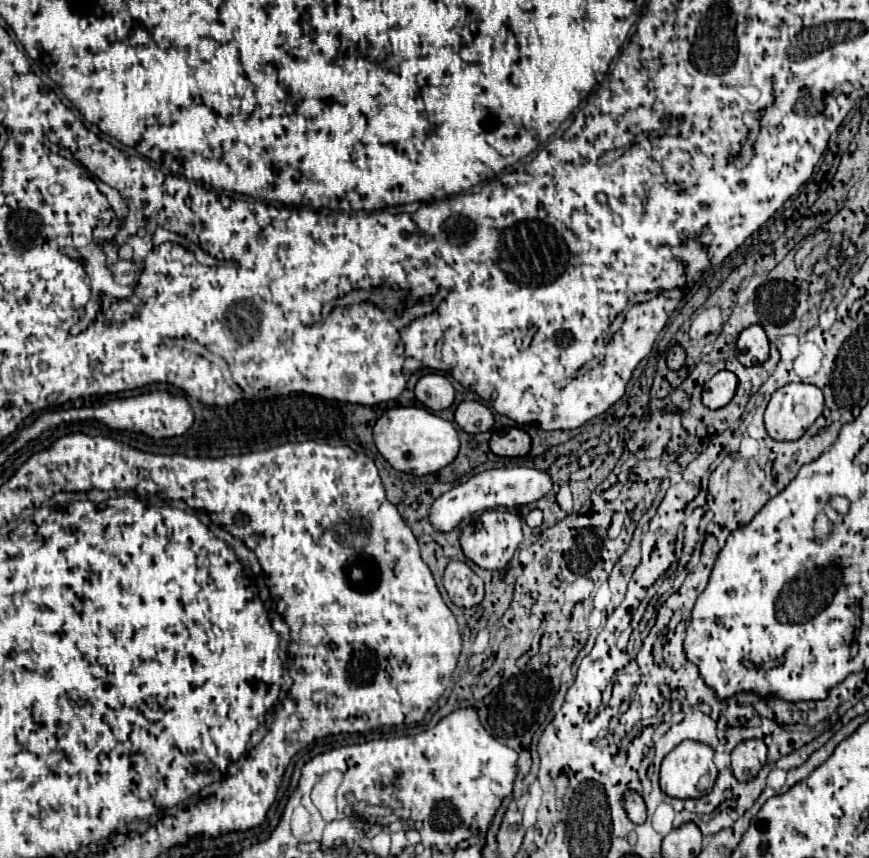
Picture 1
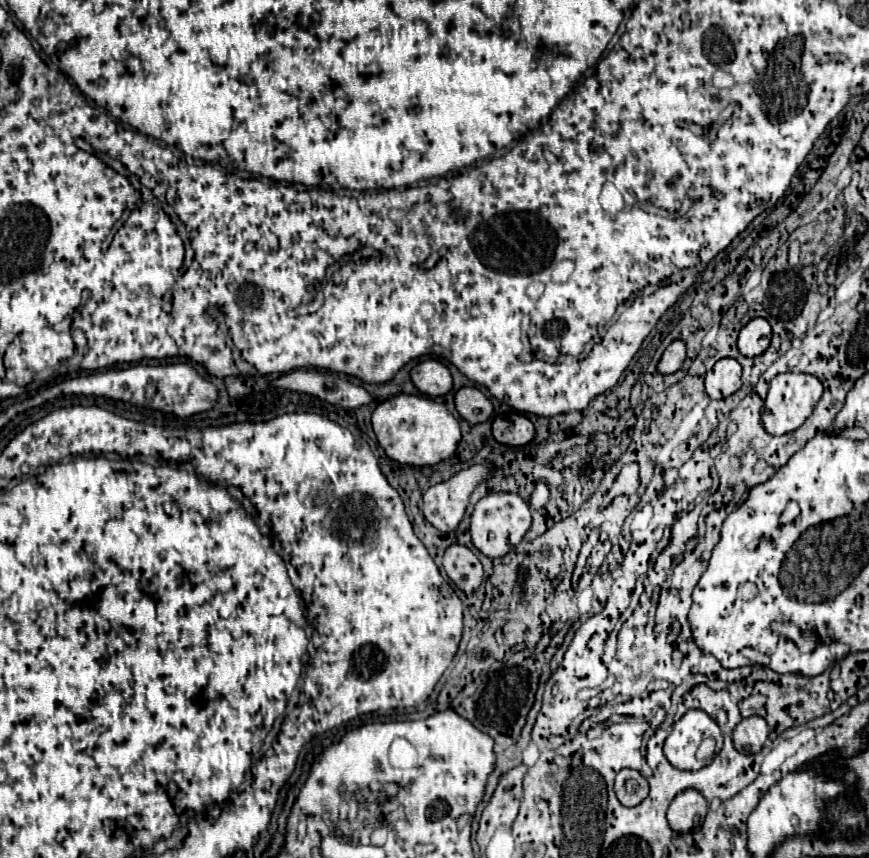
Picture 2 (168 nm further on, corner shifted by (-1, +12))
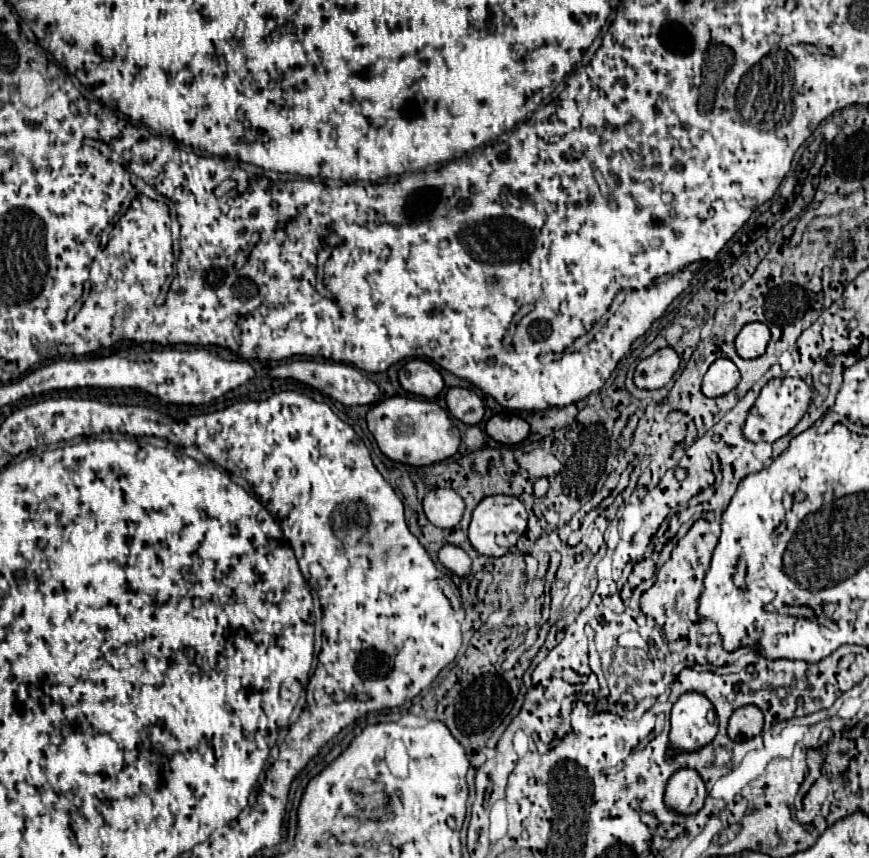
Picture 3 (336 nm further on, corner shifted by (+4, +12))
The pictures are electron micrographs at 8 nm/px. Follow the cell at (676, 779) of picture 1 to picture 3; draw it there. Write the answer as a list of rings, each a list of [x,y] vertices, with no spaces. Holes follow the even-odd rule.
[[[685,692],[671,710],[671,752],[693,752],[709,744],[717,734],[717,724],[709,716],[717,716],[707,696]]]

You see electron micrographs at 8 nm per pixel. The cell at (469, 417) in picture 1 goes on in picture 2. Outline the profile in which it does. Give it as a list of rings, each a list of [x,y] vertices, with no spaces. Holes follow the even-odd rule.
[[[474,386],[460,388],[456,392],[456,410],[466,422],[480,424],[492,416],[492,402]]]

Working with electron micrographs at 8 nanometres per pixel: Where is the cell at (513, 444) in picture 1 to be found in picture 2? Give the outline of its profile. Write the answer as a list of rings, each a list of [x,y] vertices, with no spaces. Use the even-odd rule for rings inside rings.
[[[510,412],[506,416],[494,418],[492,432],[500,444],[524,446],[534,438],[534,424],[526,416],[518,412]]]

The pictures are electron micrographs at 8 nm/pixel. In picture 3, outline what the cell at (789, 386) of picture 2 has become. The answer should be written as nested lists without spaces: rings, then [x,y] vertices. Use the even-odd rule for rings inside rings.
[[[773,378],[773,380],[769,380],[763,386],[761,394],[757,396],[753,408],[747,414],[747,420],[743,424],[743,436],[749,442],[773,444],[777,438],[781,438],[793,430],[793,426],[803,418],[809,402],[811,402],[811,388],[801,378]]]

